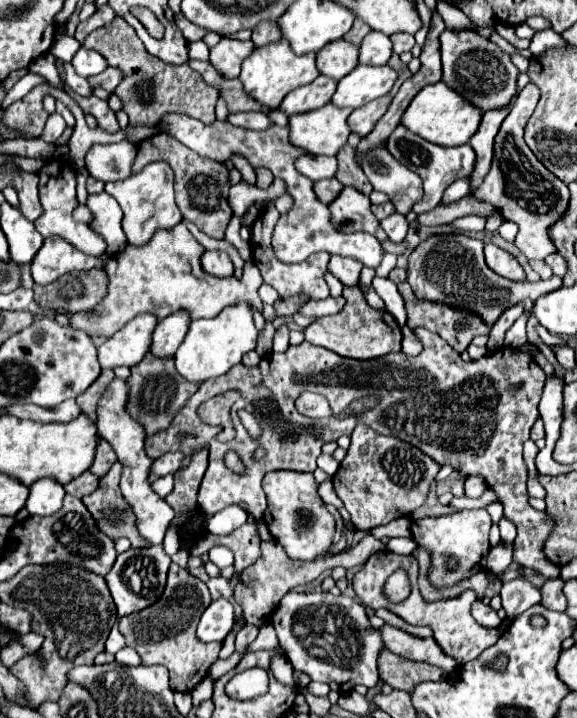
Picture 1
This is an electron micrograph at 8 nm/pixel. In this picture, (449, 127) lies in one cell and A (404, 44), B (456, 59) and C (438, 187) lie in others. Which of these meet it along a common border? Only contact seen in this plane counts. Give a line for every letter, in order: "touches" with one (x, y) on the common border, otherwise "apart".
A: apart
B: touches (462, 96)
C: touches (428, 140)

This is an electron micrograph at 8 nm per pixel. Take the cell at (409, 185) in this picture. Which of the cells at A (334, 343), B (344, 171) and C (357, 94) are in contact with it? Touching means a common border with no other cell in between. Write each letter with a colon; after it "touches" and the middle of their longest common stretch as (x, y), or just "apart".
A: apart
B: touches (366, 177)
C: apart

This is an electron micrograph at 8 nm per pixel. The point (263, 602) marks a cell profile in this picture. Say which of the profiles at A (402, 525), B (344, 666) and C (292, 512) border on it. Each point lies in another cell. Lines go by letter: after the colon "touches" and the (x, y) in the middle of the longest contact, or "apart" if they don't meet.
A: touches (374, 536)
B: touches (280, 600)
C: touches (296, 559)

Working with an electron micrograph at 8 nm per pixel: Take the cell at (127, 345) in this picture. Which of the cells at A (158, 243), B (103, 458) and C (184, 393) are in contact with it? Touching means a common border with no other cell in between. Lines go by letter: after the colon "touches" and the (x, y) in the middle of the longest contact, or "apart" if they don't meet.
A: touches (132, 320)
B: apart
C: touches (141, 359)

